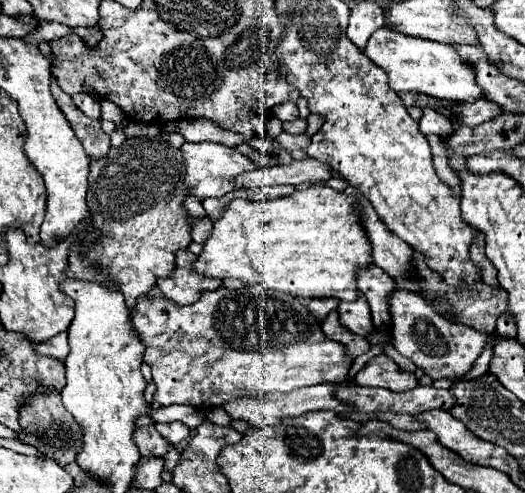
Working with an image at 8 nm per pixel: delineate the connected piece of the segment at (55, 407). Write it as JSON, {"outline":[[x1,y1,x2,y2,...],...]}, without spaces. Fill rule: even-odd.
{"outline":[[48,389,44,393,36,393,34,397,28,397,20,405,20,431,18,439,26,445,36,447,44,457,54,459,58,465,66,467,68,463,76,461,78,451,82,449,82,427,78,421,66,411,60,399,60,391]]}

